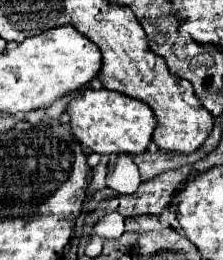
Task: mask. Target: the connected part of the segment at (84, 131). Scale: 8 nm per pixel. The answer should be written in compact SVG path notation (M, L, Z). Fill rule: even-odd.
M86 89L78 93L68 109L70 113L70 127L72 133L78 135L82 147L92 149L100 155L112 153L130 153L138 155L144 153L152 141L152 133L156 127L156 117L150 107L138 99L114 93L110 89Z

